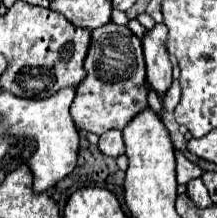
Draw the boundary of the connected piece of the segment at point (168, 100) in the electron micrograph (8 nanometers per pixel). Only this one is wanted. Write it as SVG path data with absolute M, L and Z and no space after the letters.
M173 79L173 83L171 83L171 87L161 95L161 101L163 101L163 107L165 107L165 111L173 111L175 107L177 107L177 103L179 103L179 97L181 97L181 89L179 89L179 81L177 79Z

